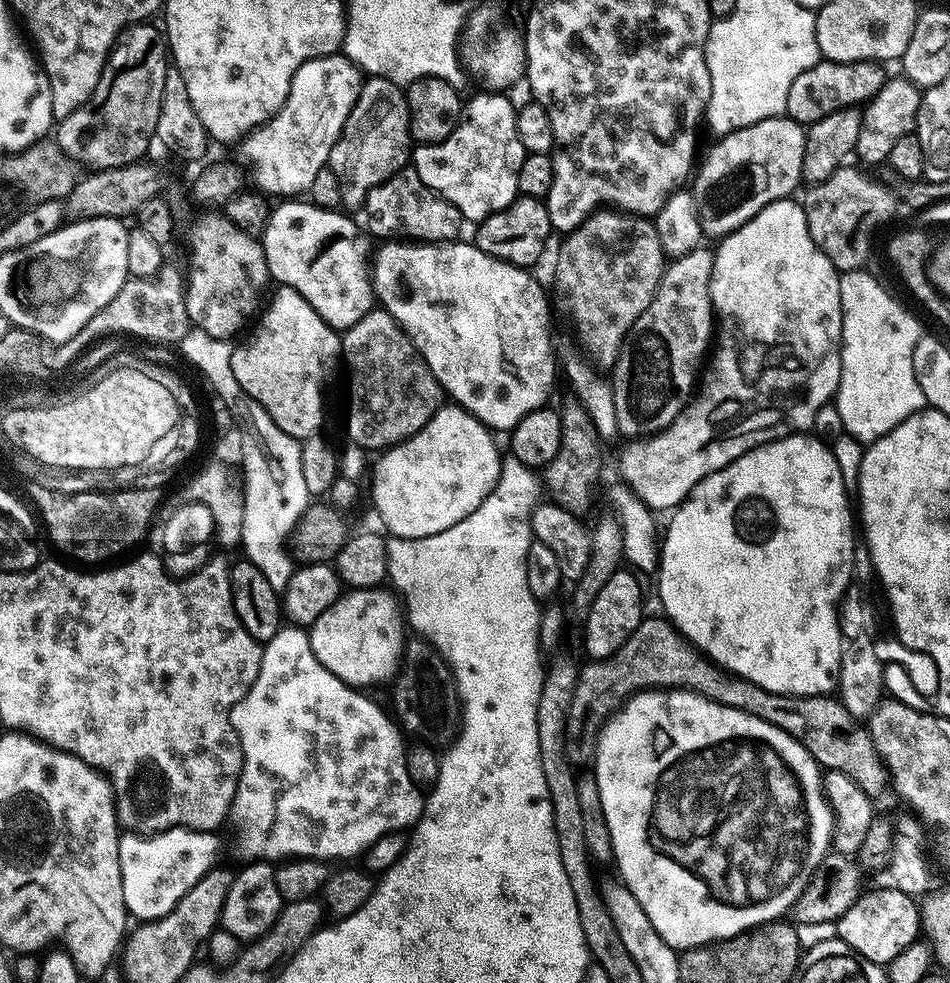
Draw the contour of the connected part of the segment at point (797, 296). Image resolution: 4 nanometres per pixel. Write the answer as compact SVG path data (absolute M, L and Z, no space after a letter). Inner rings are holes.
M795 199L775 200L770 206L766 206L754 218L750 218L746 223L723 237L719 241L720 245L714 248L714 270L712 271L712 281L710 282L710 298L712 299L712 310L714 313L714 351L710 356L710 363L703 373L698 384L698 391L684 405L684 409L674 418L670 427L663 428L655 436L647 438L636 438L632 444L620 456L620 472L623 483L629 486L643 503L648 504L652 510L658 508L669 508L675 510L680 507L680 503L710 474L722 470L730 462L742 458L750 450L758 446L770 443L771 440L780 440L784 436L795 436L807 433L814 426L814 414L822 406L826 406L835 397L836 388L840 385L840 339L842 338L842 302L840 301L840 273L835 266L814 246L814 238L810 238L810 230L806 226L806 214L803 203Z

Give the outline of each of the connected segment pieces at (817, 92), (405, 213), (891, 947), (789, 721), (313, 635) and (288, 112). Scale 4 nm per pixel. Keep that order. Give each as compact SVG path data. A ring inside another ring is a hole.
M821 59L820 63L810 66L810 70L802 70L802 74L794 78L794 86L790 86L786 115L791 120L799 120L807 126L826 118L826 114L831 112L867 105L884 85L886 73L880 67L881 65L874 60L834 62Z
M412 167L398 170L386 182L374 186L370 194L364 199L362 215L368 219L366 228L373 237L380 238L407 238L412 242L423 242L426 244L442 244L457 239L462 225L462 217L454 205L446 202L446 198L439 196Z
M891 886L876 888L873 892L861 891L840 919L836 922L836 935L846 946L853 948L862 958L886 966L906 946L917 943L921 935L920 905L913 897Z
M708 659L708 688L714 694L704 695L706 698L722 706L742 710L746 716L758 718L761 724L769 724L779 731L790 734L792 740L797 740L800 746L806 749L808 755L815 758L821 769L838 770L854 778L854 782L858 782L858 786L867 796L879 798L884 791L889 791L888 770L880 760L871 732L857 717L850 714L850 710L846 710L846 706L841 704L835 695L774 694L770 690L762 690L762 686L746 678L720 668L710 659Z
M387 587L379 588L354 588L345 591L307 629L308 637L312 643L314 654L330 674L342 678L342 682L352 685L353 688L368 690L371 684L384 684L388 679L399 673L406 651L406 612L402 607L395 591Z
M343 54L319 56L298 66L286 102L242 141L244 156L252 163L251 179L256 179L255 187L261 193L272 198L296 198L311 189L318 170L328 163L361 83L360 67Z

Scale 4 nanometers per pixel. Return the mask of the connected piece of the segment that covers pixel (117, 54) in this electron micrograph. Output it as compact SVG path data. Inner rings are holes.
M152 22L125 28L104 63L94 94L70 118L55 125L57 146L77 165L85 164L88 170L124 167L143 161L148 147L154 144L162 90L170 67L165 33L157 25L156 28Z

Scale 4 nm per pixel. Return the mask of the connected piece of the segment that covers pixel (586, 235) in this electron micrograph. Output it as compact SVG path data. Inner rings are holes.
M597 210L561 240L564 241L561 242L560 253L556 256L555 307L557 304L561 314L568 316L573 330L576 331L577 342L589 356L587 359L597 369L611 370L616 367L616 360L627 341L628 331L632 329L642 310L650 306L660 285L666 257L662 242L658 242L658 230L647 216L634 216L631 212L619 210Z

